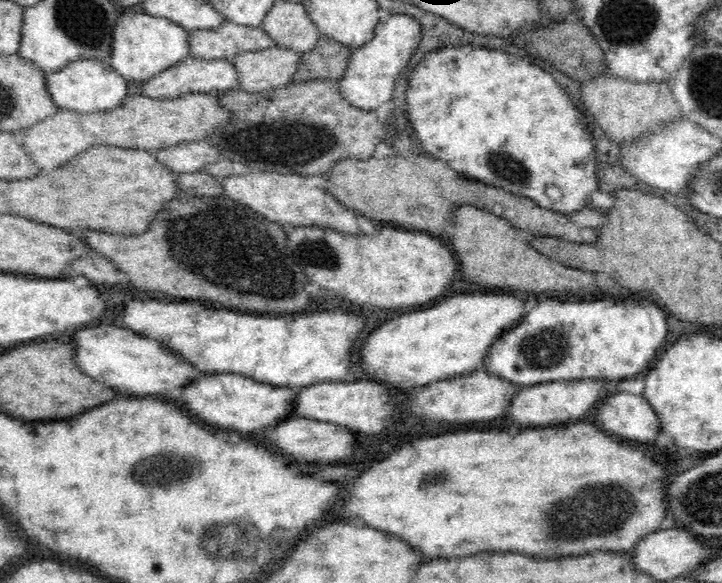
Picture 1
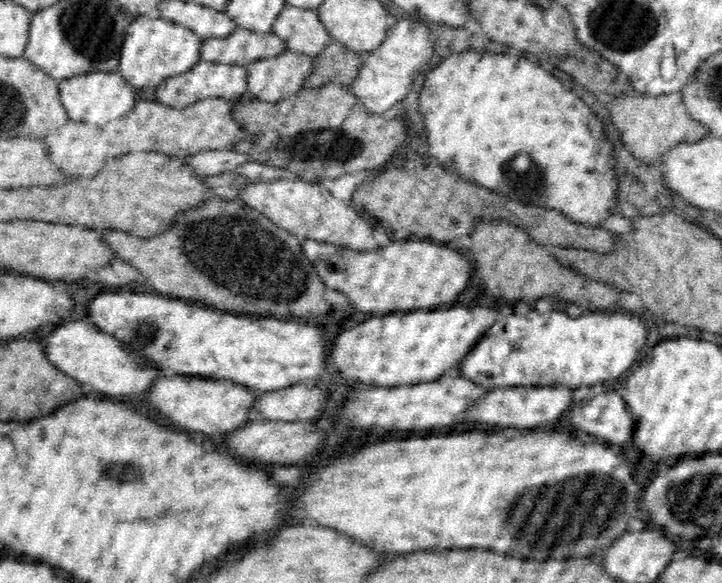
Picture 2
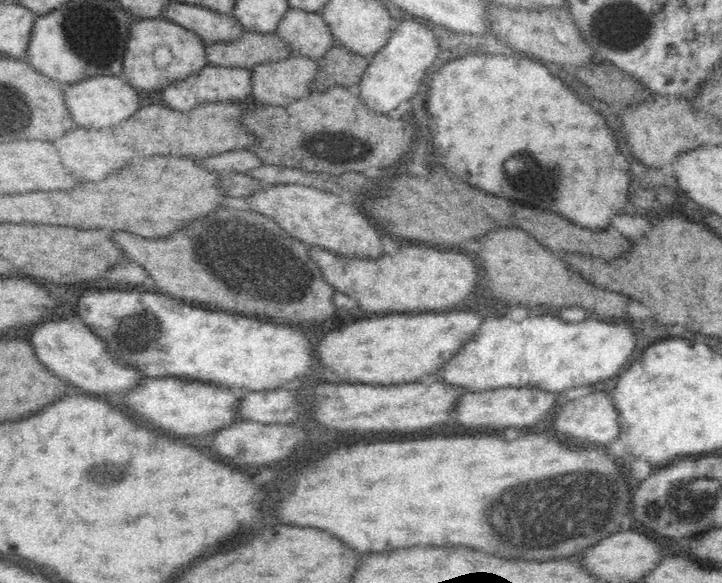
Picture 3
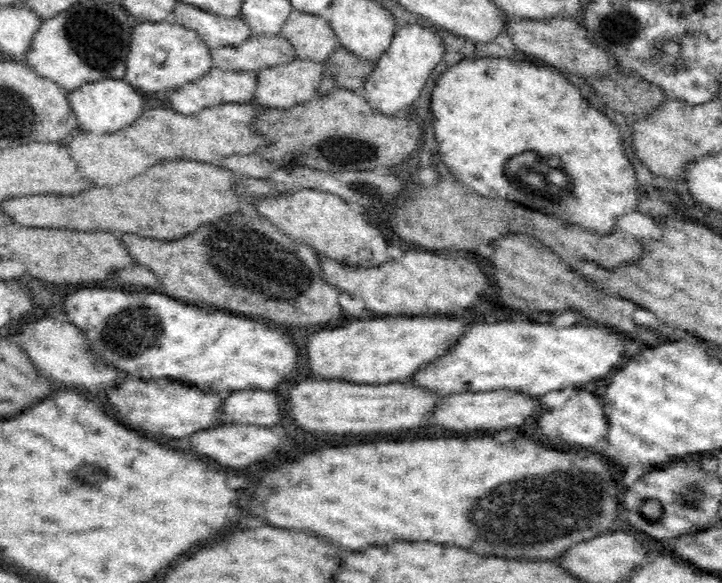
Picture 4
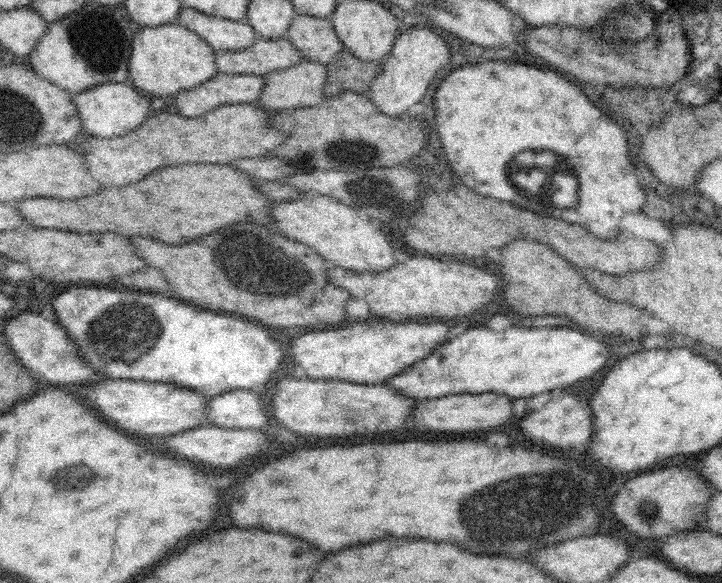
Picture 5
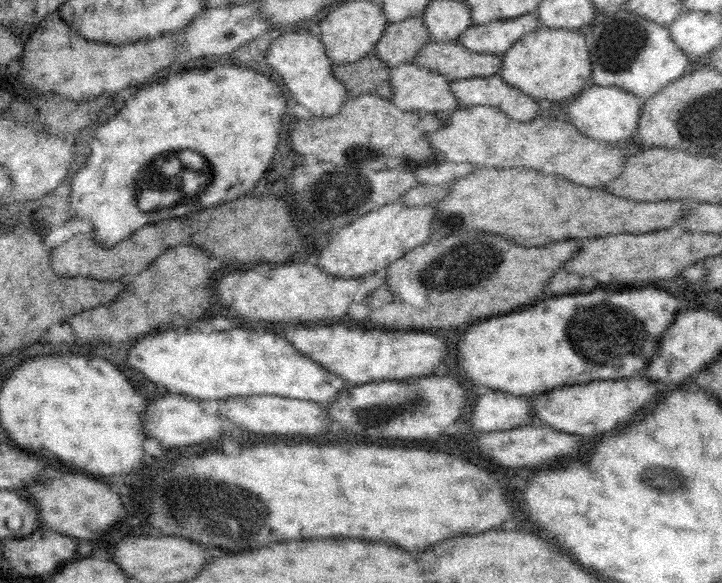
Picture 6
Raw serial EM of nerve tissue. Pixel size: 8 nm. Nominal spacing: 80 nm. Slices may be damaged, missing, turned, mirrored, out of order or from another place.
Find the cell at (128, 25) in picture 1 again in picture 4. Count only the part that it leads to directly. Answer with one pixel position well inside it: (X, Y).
(188, 58)

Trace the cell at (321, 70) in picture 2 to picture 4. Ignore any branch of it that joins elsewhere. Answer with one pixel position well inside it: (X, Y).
(344, 70)

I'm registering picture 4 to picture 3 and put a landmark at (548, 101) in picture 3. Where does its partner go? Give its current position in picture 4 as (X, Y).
(548, 101)

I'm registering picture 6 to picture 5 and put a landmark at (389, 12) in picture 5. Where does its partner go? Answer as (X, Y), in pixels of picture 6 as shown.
(332, 12)

